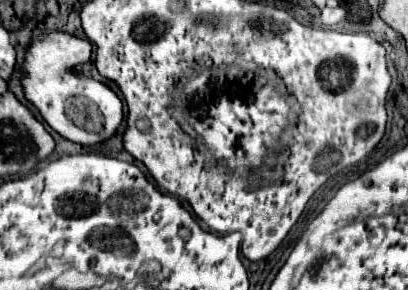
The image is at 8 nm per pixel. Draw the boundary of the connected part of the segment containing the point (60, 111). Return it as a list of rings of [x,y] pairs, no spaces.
[[[44,32],[34,38],[22,64],[22,86],[26,98],[40,110],[42,118],[52,130],[56,130],[62,138],[78,142],[82,146],[94,146],[110,140],[124,118],[122,100],[108,84],[72,74],[72,66],[78,62],[76,56],[86,56],[88,62],[90,54],[92,44],[88,40],[76,38],[66,32]]]

